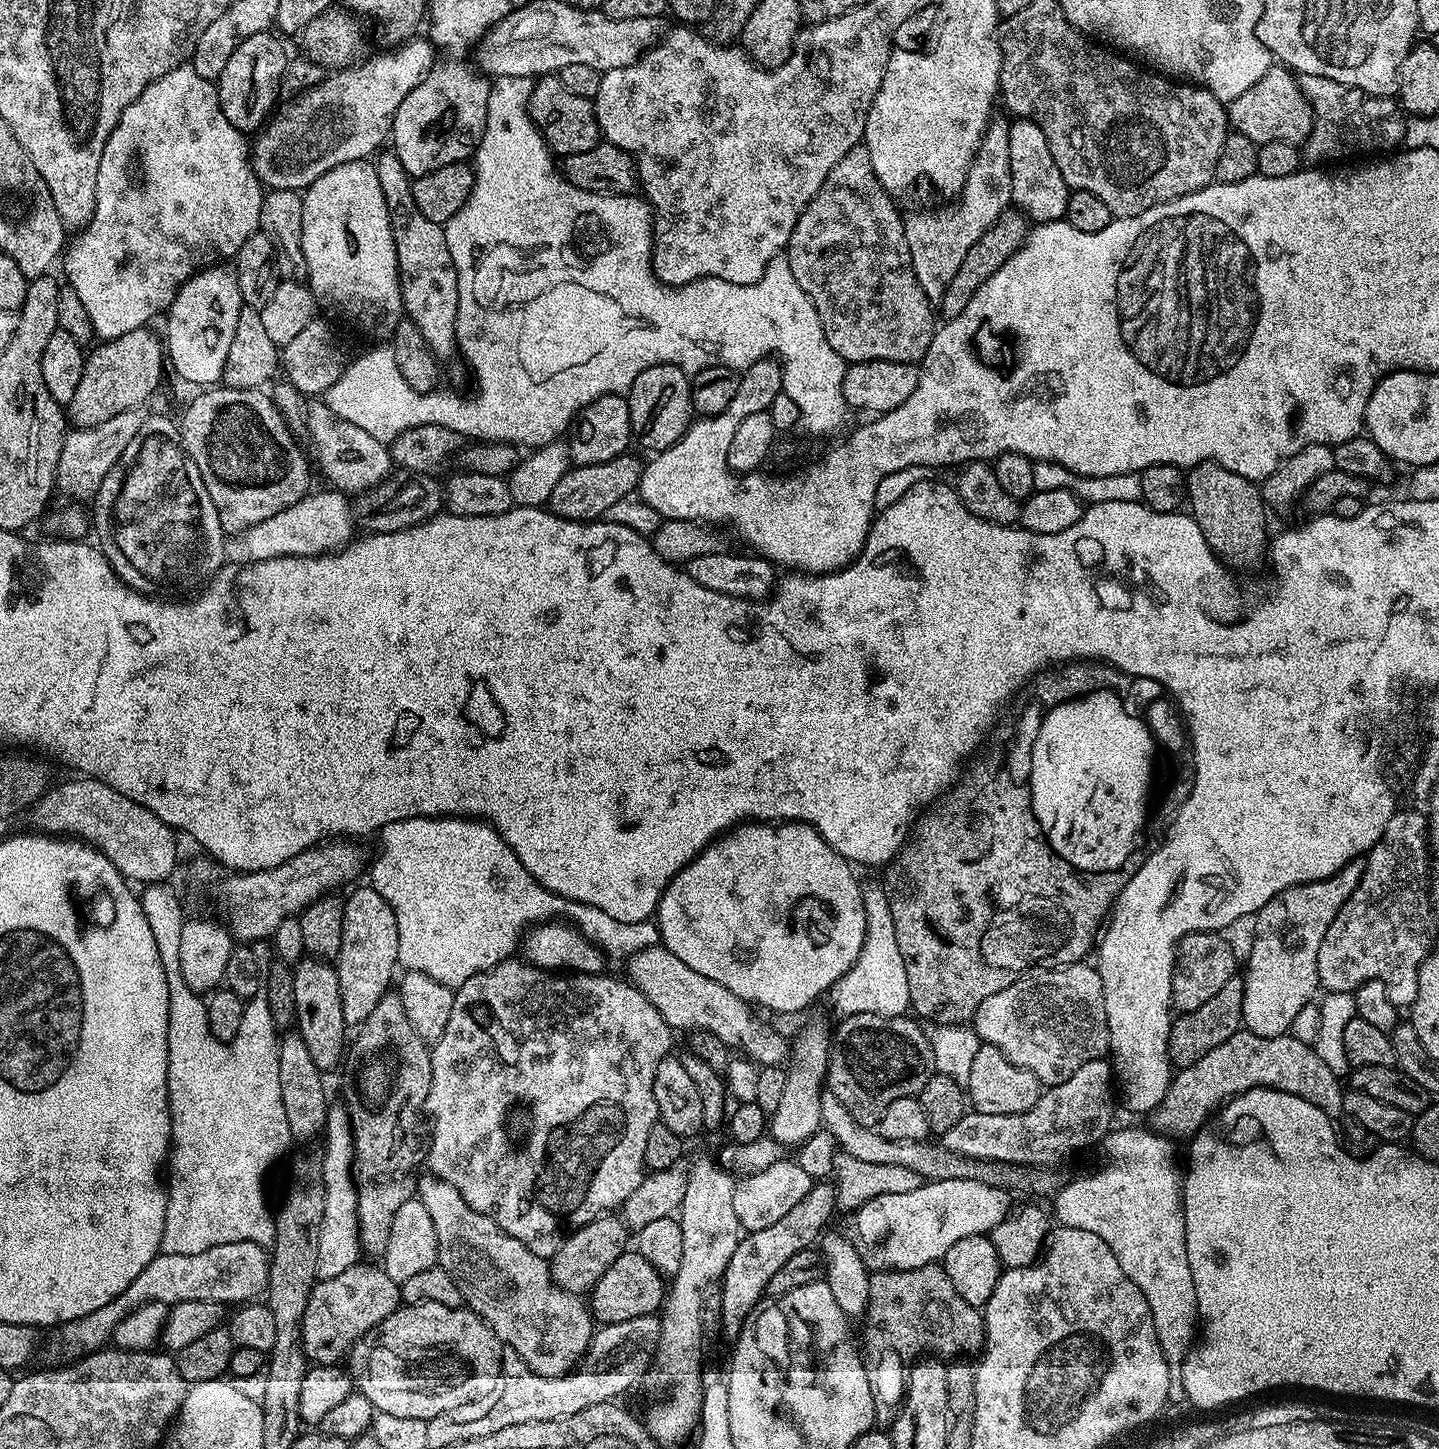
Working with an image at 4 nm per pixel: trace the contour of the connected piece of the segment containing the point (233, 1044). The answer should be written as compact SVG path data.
M176 959L166 964L166 986L168 987L168 1109L172 1119L172 1147L166 1161L166 1226L162 1230L160 1252L166 1254L198 1254L202 1250L210 1250L210 1246L218 1246L226 1242L254 1242L265 1246L271 1245L276 1236L276 1222L273 1209L268 1209L268 1200L264 1197L264 1175L272 1168L272 1163L293 1143L289 1123L286 1120L285 1107L282 1106L281 1087L278 1086L279 1043L278 1029L270 1014L270 1006L263 994L252 997L244 1005L242 1026L238 1026L238 1034L230 1041L215 1040L210 1034L206 1022L205 1001L197 993L186 986L182 978L182 970Z

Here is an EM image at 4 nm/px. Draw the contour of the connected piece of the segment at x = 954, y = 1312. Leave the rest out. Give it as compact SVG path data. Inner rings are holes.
M940 1262L910 1270L876 1270L869 1275L868 1282L868 1311L862 1317L865 1324L862 1359L874 1394L876 1424L888 1426L894 1419L894 1410L901 1407L904 1399L906 1366L925 1354L932 1358L960 1358L968 1354L964 1352L979 1353L984 1346L984 1317L981 1309L956 1293L954 1282L950 1282Z

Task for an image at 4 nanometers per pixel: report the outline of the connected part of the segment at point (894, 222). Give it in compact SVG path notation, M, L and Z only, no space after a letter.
M863 146L852 148L850 154L841 158L838 166L830 170L830 174L832 180L826 178L828 188L823 188L824 192L818 190L820 200L814 198L816 204L809 203L812 212L808 212L808 216L800 216L790 234L786 249L790 270L794 270L798 286L804 284L802 290L806 290L810 302L814 302L826 342L830 342L830 346L834 346L848 364L871 360L916 364L924 359L932 335L936 333L938 320L934 315L933 301L926 298L914 274L904 220L892 201L895 199L882 185L876 188L878 178L872 180L874 166L870 163L870 150Z

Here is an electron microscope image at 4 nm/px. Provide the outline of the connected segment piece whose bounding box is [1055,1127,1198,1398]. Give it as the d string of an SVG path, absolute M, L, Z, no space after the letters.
M1147 1127L1118 1128L1102 1141L1108 1161L1097 1172L1059 1185L1055 1193L1057 1221L1066 1228L1098 1234L1114 1250L1126 1278L1142 1290L1170 1370L1170 1393L1180 1398L1184 1396L1180 1366L1198 1336L1194 1274L1190 1274L1190 1258L1186 1258L1182 1172L1176 1169L1176 1152L1169 1137Z

